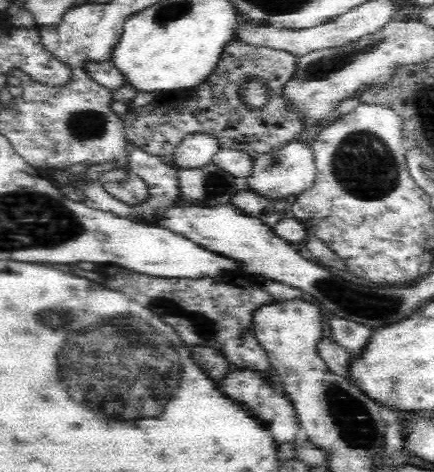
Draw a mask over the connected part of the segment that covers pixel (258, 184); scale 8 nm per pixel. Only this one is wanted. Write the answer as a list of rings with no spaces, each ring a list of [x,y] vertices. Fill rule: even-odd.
[[[293,140],[277,149],[273,154],[259,154],[255,158],[250,176],[241,183],[250,192],[255,192],[258,196],[269,197],[269,200],[273,202],[279,198],[291,196],[291,194],[298,195],[309,190],[313,186],[316,176],[313,147],[303,141]]]

